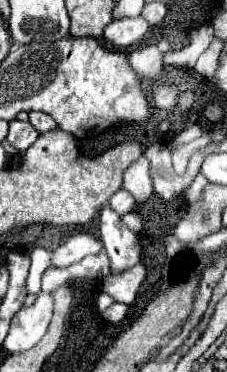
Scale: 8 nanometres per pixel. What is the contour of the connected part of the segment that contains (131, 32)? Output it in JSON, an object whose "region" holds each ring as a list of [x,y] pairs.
{"region":[[[143,17],[117,19],[117,21],[111,21],[107,29],[103,29],[103,41],[111,43],[117,49],[125,49],[141,41],[147,29],[149,29],[149,23]]]}

